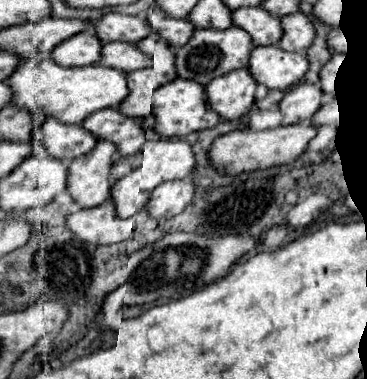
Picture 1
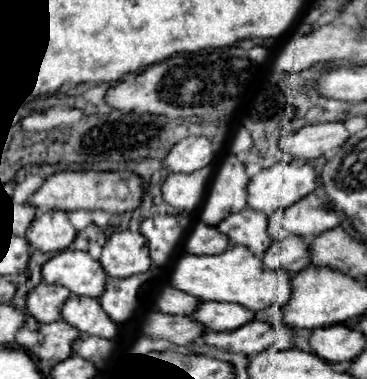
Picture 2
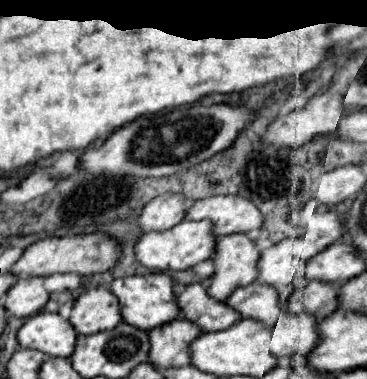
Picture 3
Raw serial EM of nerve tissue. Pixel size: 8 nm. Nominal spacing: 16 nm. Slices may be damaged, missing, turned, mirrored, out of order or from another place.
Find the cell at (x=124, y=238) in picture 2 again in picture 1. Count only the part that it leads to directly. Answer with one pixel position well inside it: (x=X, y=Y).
(x=231, y=95)

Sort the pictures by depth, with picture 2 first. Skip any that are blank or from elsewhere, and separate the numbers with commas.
2, 3, 1

